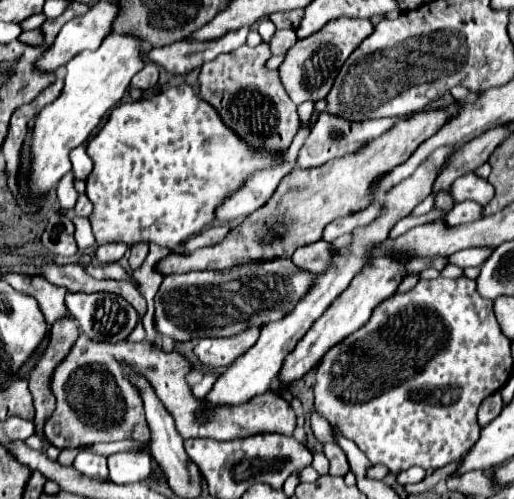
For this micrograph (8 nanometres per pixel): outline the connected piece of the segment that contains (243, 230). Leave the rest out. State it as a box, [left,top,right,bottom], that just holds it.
[156,102,462,274]

